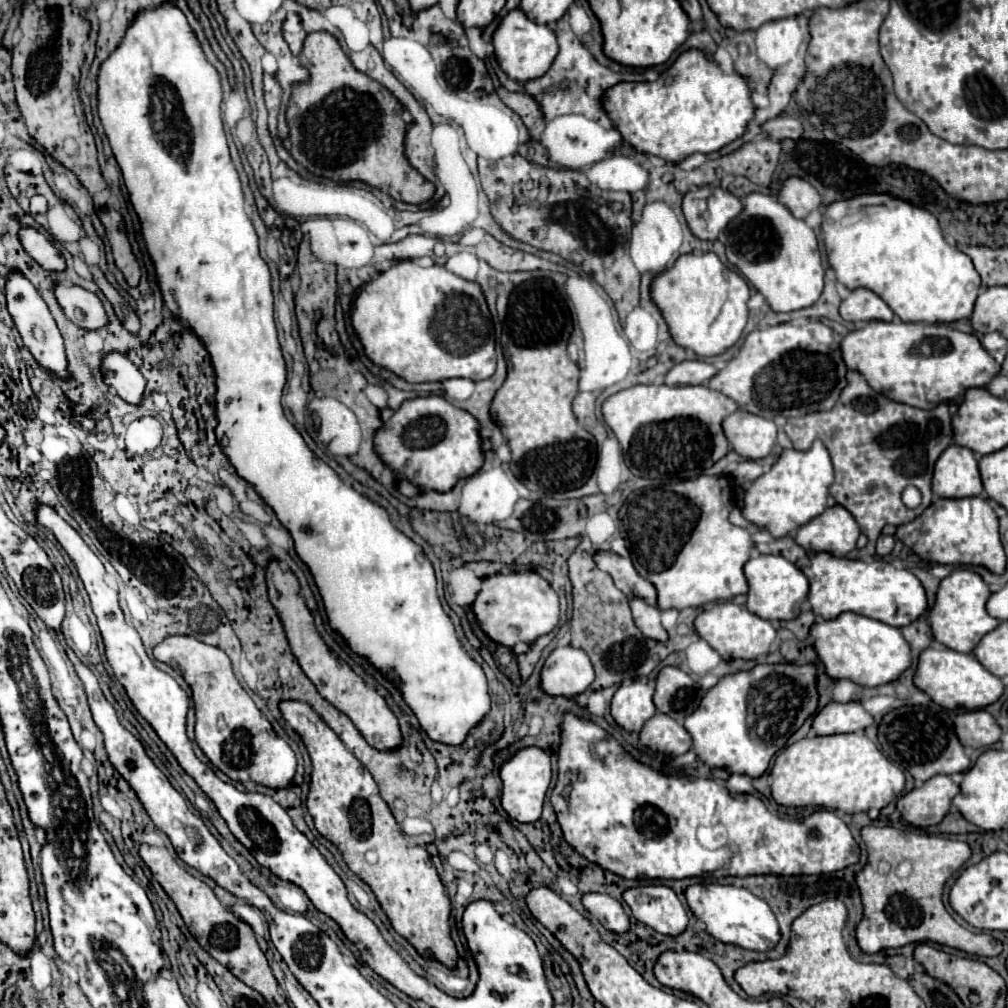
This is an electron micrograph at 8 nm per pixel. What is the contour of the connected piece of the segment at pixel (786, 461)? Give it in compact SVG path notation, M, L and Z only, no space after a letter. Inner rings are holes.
M814 441L808 451L788 449L780 455L774 467L758 477L746 491L742 515L758 527L770 531L774 537L794 535L802 525L826 511L830 487L834 483L834 469L830 455L822 441Z

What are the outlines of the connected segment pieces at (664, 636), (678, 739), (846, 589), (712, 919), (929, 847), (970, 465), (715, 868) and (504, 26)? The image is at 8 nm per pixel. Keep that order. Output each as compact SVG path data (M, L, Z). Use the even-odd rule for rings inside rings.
M630 599L630 609L632 609L632 615L634 615L638 629L646 637L650 637L654 641L662 641L662 643L668 641L668 633L660 621L660 609L648 605L642 599Z
M656 713L650 721L646 721L640 731L640 741L666 755L682 755L692 747L690 733L664 713Z
M818 553L812 557L810 567L802 569L810 581L808 601L812 611L822 619L836 619L838 615L852 611L858 615L866 615L870 619L878 619L892 627L906 627L914 623L928 609L926 591L920 579L906 571L896 569L886 561L852 561L852 559L836 559L828 553Z
M694 883L686 889L686 899L696 919L700 919L706 925L706 931L722 943L732 943L754 951L766 951L772 949L780 939L778 923L772 909L766 905L766 901L762 901L744 887L720 883Z
M872 825L862 827L860 835L866 843L868 863L856 873L856 885L864 907L864 917L856 927L856 941L864 953L896 949L916 941L932 941L982 957L992 957L1002 951L998 939L988 933L970 933L958 925L942 905L944 883L970 857L968 843ZM902 861L910 863L910 873L906 877L896 873L896 867Z
M950 445L934 469L934 493L938 497L976 497L984 491L978 459L972 449Z
M564 713L562 715L562 723L560 723L560 747L558 747L558 781L556 787L552 789L550 795L552 807L558 815L558 823L564 831L564 839L586 859L590 859L592 863L602 865L604 869L626 877L626 879L684 879L684 877L704 877L704 875L714 875L714 877L724 877L724 875L762 875L762 873L782 873L782 875L818 875L818 873L832 873L838 869L844 869L852 863L858 861L858 845L850 833L850 829L846 827L846 823L842 819L838 819L832 811L816 811L808 817L808 821L786 821L780 819L776 815L772 815L766 805L756 797L756 795L730 795L730 791L722 785L718 785L714 779L696 779L696 777L674 777L668 775L664 771L656 771L650 765L640 763L638 759L634 759L628 751L625 751L622 746L614 740L600 725L596 725L594 721L582 719L574 713ZM722 823L728 831L728 841L738 845L738 853L732 853L730 847L722 847L718 851L708 851L704 849L698 841L696 841L696 829L700 825L716 825Z
M514 9L502 19L502 23L494 33L494 53L502 71L508 77L526 83L530 79L542 77L550 69L550 65L558 55L558 37L552 27L538 25L530 21L522 9Z

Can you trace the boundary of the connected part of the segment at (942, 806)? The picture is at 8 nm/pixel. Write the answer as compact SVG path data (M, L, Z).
M938 775L930 781L924 781L920 787L912 789L904 797L900 797L896 809L908 823L916 827L936 825L946 817L952 799L958 793L960 787L948 775Z

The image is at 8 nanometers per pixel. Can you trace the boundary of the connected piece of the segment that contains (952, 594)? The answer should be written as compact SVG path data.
M956 569L946 579L942 579L936 593L936 605L928 615L934 641L944 643L948 649L958 653L972 653L980 639L1000 625L1000 621L990 617L986 611L986 601L990 595L992 591L986 581L972 569Z

